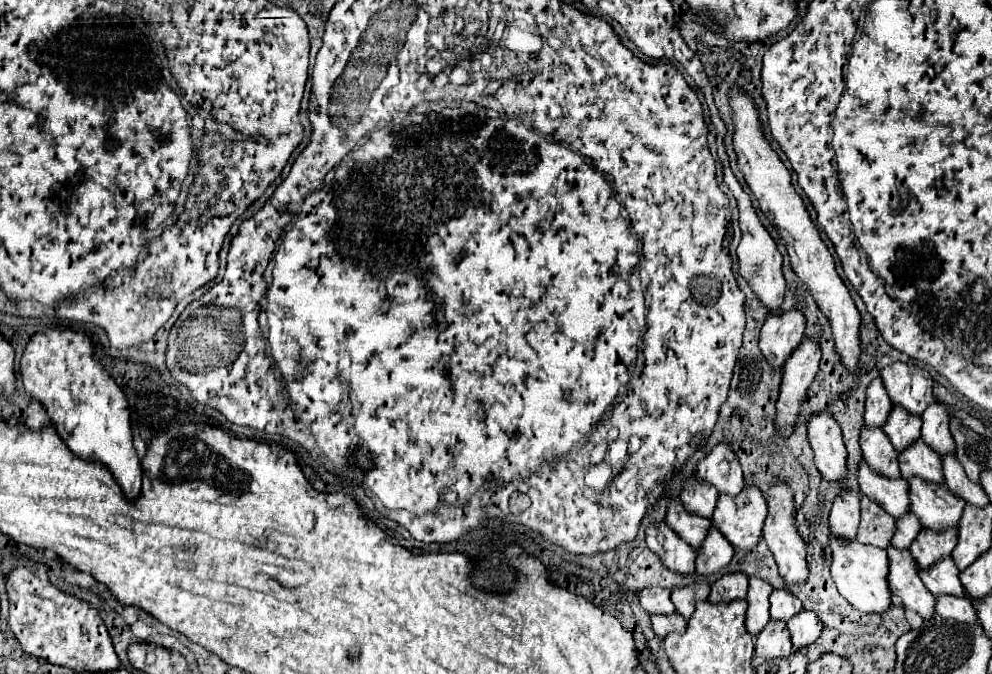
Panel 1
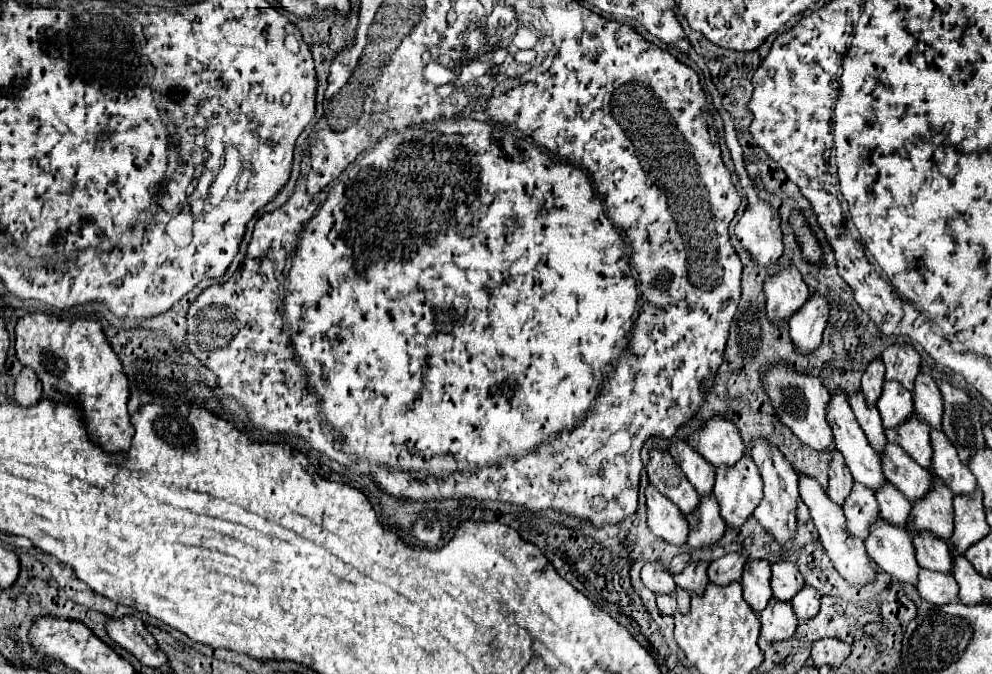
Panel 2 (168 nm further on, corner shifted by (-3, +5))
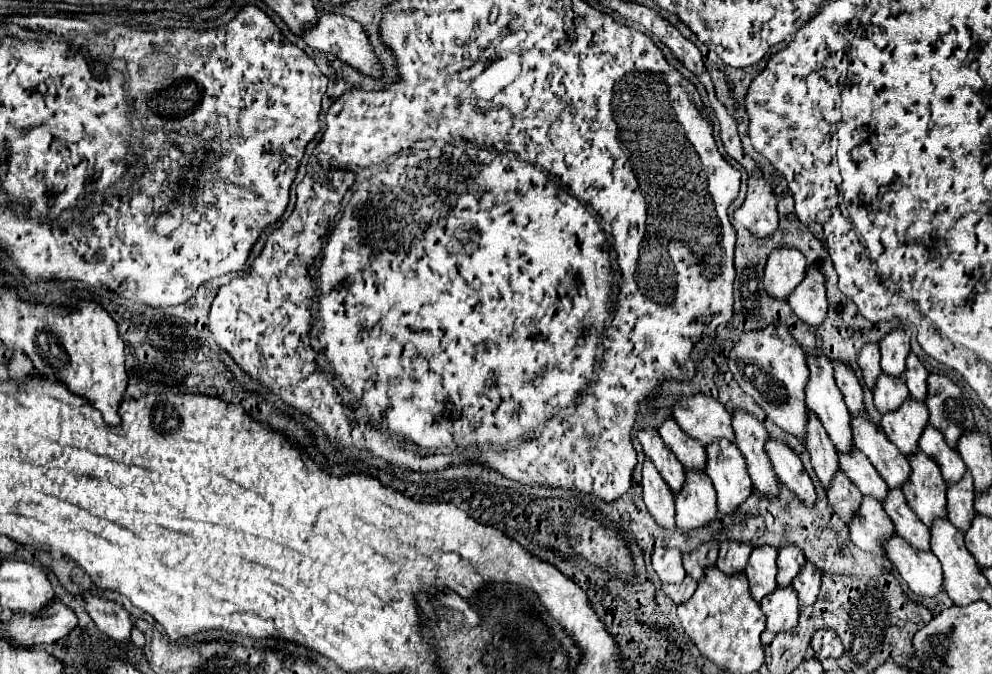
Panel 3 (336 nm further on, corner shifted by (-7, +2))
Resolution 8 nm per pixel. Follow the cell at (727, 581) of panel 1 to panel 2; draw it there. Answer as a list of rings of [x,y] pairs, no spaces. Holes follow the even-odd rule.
[[[725,554],[723,558],[711,562],[709,566],[709,582],[717,586],[725,586],[731,582],[737,582],[741,578],[745,566],[745,558],[739,554]]]

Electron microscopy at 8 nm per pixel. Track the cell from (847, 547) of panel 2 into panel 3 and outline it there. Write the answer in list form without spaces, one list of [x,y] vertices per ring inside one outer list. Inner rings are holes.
[[[771,439],[765,443],[765,453],[769,453],[769,461],[773,465],[773,471],[777,473],[779,481],[787,485],[805,505],[813,505],[815,501],[815,489],[813,481],[803,469],[801,459],[781,441]]]

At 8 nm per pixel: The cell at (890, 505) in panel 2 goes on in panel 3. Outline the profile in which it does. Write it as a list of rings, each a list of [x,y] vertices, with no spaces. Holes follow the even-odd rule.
[[[853,449],[853,453],[837,451],[837,457],[841,461],[841,471],[851,479],[853,485],[857,485],[857,489],[861,489],[863,495],[873,495],[877,501],[885,499],[889,485],[885,485],[881,475],[859,449]]]

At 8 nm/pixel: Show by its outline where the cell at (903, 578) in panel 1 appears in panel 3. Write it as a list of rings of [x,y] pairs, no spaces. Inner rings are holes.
[[[863,495],[861,509],[857,511],[857,517],[853,517],[853,521],[847,527],[851,541],[857,547],[877,555],[885,555],[883,541],[887,541],[895,533],[891,519],[883,511],[881,503],[869,495]]]

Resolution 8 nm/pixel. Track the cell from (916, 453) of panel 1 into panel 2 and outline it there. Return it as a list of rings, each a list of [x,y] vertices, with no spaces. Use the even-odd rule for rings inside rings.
[[[915,416],[905,424],[887,430],[887,440],[901,446],[911,458],[915,458],[921,466],[931,468],[931,438],[929,426],[919,422]]]

